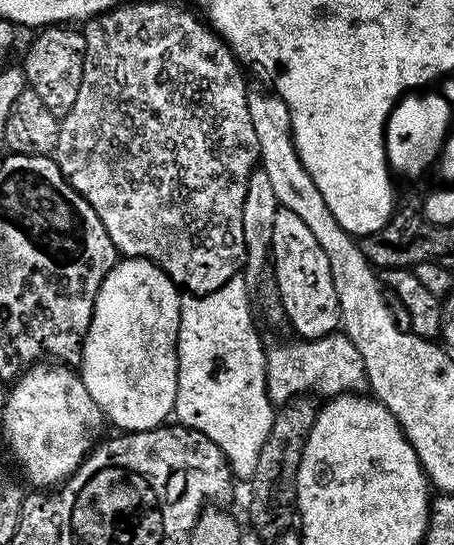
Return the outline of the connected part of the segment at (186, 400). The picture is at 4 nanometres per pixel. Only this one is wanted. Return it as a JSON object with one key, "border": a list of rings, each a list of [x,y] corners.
{"border":[[[244,276],[232,278],[223,288],[210,294],[196,295],[186,293],[181,300],[181,323],[179,324],[179,392],[175,418],[188,430],[207,436],[227,456],[233,470],[234,479],[252,480],[255,468],[259,468],[259,456],[267,436],[271,436],[275,404],[267,392],[267,346],[261,343],[261,334],[257,331],[258,319],[255,317],[255,302],[251,297],[250,279]]]}

